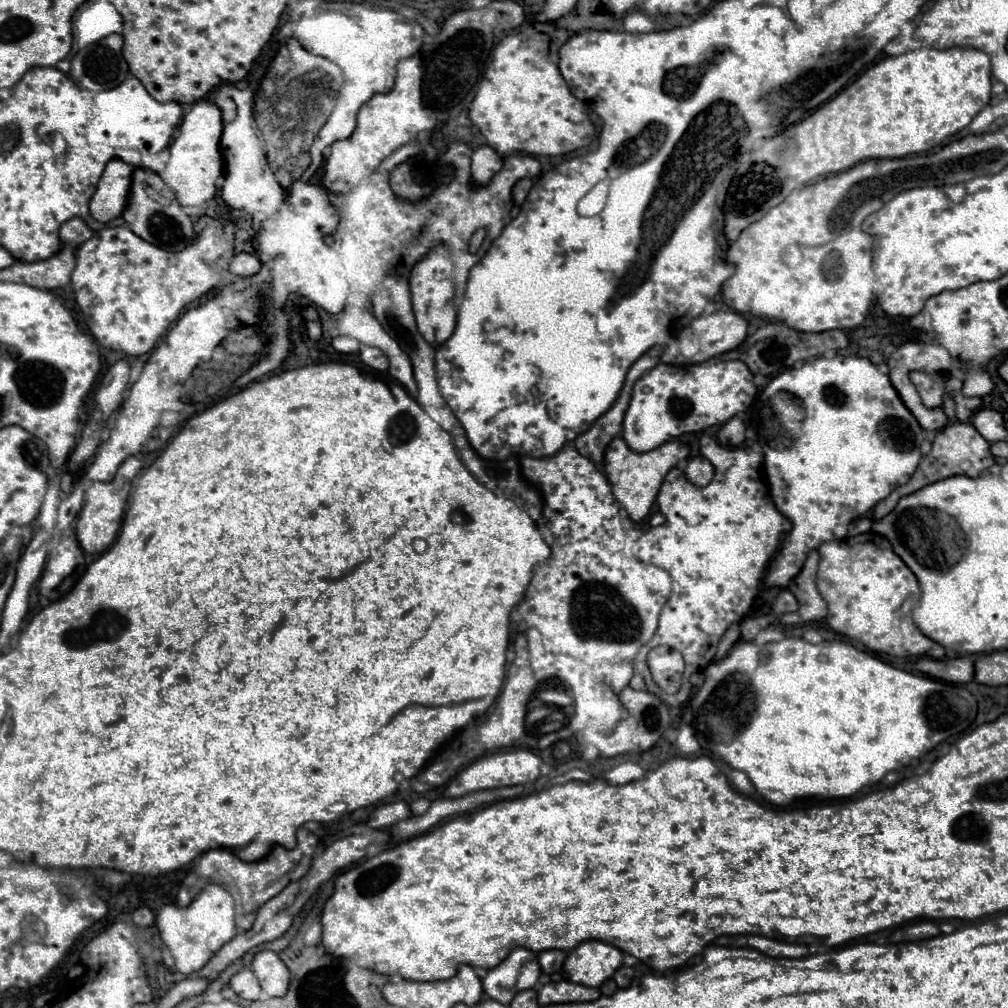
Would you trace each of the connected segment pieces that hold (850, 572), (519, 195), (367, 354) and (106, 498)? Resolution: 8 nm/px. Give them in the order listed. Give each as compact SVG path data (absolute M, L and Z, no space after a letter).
M870 531L818 547L818 591L828 603L828 625L850 639L862 641L868 649L894 657L944 659L944 647L924 637L912 621L912 605L920 597L918 581L904 561L892 551L886 537Z
M520 179L520 181L514 185L514 189L512 189L512 199L514 199L516 205L522 205L522 201L526 199L526 195L528 195L528 191L530 191L530 187L532 187L532 181L530 181L530 179Z
M362 347L360 359L362 359L368 367L372 367L372 369L376 369L376 371L386 371L386 369L388 369L388 357L386 357L380 349L376 349L376 347Z
M128 457L120 465L120 469L118 469L118 473L112 481L108 481L108 483L104 483L104 481L90 483L90 487L86 489L86 495L84 495L84 507L82 507L78 523L76 523L76 537L78 537L80 547L84 551L102 553L104 549L108 549L108 545L112 545L112 541L116 539L118 529L120 529L120 519L122 519L122 513L124 513L124 507L126 507L130 481L136 477L140 467L142 467L140 459Z

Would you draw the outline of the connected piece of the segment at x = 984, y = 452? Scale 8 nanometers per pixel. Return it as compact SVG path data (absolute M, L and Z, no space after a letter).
M958 421L958 423L950 423L950 425L946 425L946 427L936 435L934 443L932 443L932 451L930 451L926 457L922 457L922 461L920 461L916 473L910 477L910 481L908 481L906 485L896 487L896 489L888 495L888 499L880 501L880 503L874 507L874 517L876 517L876 519L884 517L886 513L890 513L890 511L896 507L896 503L898 503L902 497L906 497L906 495L922 489L924 485L936 483L936 481L940 481L940 479L946 479L946 477L952 477L952 475L978 477L984 469L988 469L988 467L992 467L992 465L994 465L994 457L992 457L992 453L990 453L990 443L974 429L974 425L972 425L972 423L960 423L960 421Z

